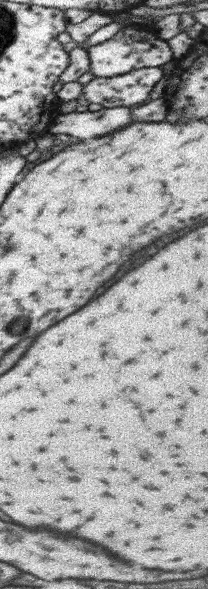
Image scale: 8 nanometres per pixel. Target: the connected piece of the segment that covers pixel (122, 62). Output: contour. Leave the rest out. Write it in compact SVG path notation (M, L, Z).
M125 25L111 39L86 49L90 59L90 71L95 77L117 77L144 67L162 67L175 59L167 41L159 38L152 25Z

